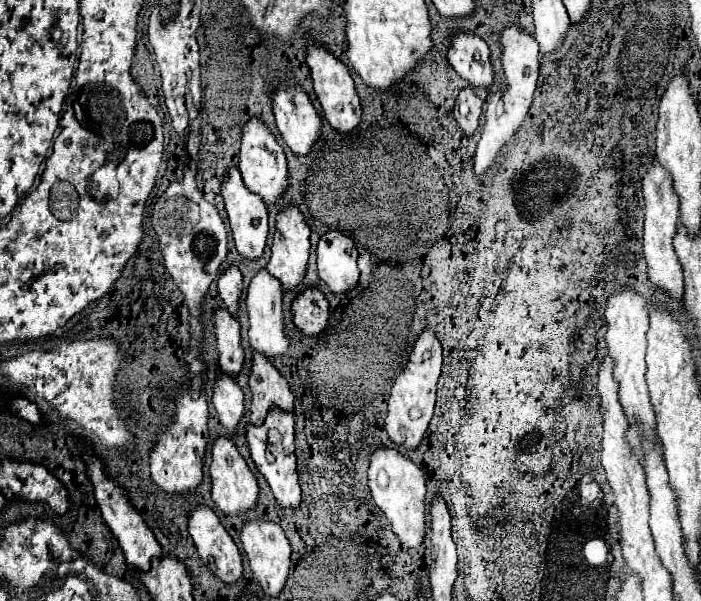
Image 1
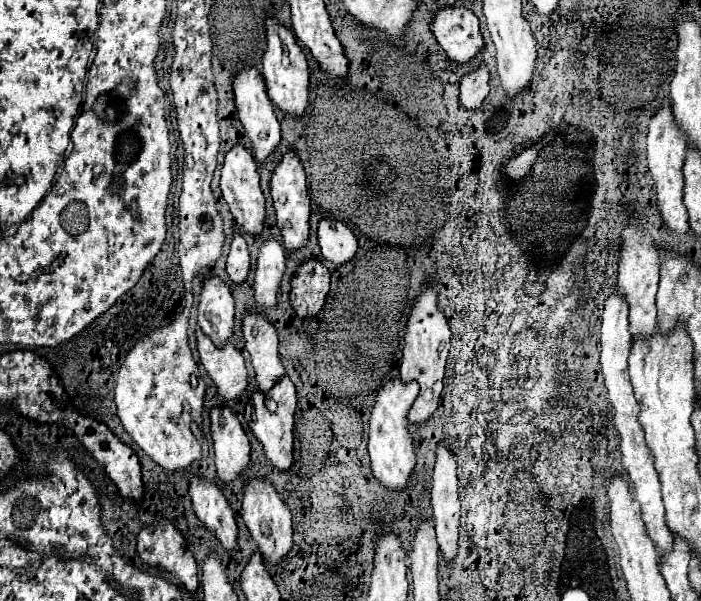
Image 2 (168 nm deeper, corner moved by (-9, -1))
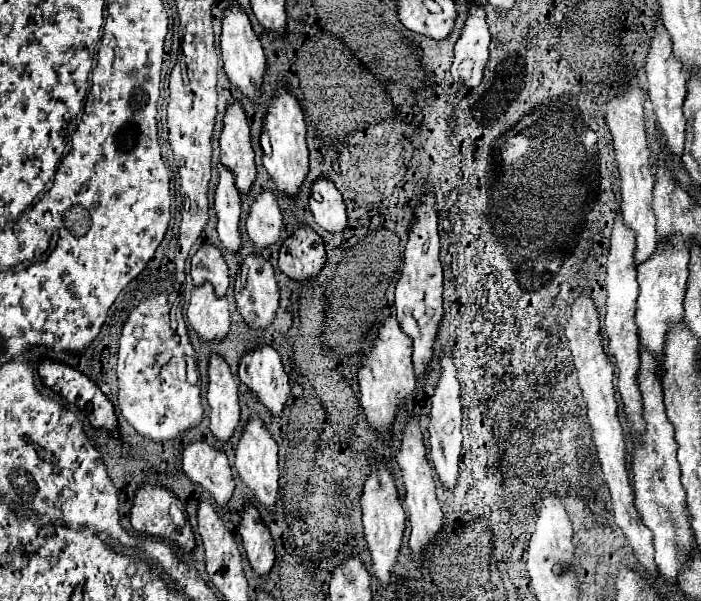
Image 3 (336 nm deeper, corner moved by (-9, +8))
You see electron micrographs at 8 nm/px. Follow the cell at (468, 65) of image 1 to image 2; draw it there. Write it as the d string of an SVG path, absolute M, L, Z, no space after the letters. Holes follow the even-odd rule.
M465 7L441 9L433 25L435 39L455 63L469 63L485 47L479 19Z

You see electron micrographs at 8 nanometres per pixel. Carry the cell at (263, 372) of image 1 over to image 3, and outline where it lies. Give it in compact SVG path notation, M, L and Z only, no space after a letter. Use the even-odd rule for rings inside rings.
M249 254L239 264L235 276L235 300L243 320L253 330L263 330L273 322L279 306L275 270L261 254Z

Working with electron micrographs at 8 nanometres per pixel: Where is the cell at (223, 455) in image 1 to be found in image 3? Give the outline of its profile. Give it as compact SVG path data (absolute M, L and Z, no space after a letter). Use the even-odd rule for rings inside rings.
M211 352L207 400L211 406L211 432L219 442L227 442L239 424L237 388L239 378L231 374L225 358L217 352Z

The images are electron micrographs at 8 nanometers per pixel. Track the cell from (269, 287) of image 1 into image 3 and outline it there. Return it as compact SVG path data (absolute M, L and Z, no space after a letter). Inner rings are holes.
M263 190L251 204L247 216L247 234L259 246L271 246L279 240L281 232L281 210L271 190Z

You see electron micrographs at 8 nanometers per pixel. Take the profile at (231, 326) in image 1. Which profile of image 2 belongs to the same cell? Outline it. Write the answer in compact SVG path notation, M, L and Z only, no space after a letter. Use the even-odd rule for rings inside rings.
M217 277L207 279L199 299L199 327L217 347L221 347L233 341L233 323L235 309L229 287Z

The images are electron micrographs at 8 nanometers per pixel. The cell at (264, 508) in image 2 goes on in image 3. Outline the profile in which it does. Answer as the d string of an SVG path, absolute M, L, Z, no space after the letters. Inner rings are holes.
M251 416L247 424L243 426L241 438L237 442L237 452L235 452L235 470L239 472L241 480L255 492L257 500L265 504L267 508L273 510L275 506L275 496L279 488L279 470L277 470L277 442L273 440L271 432L265 428L261 416Z

